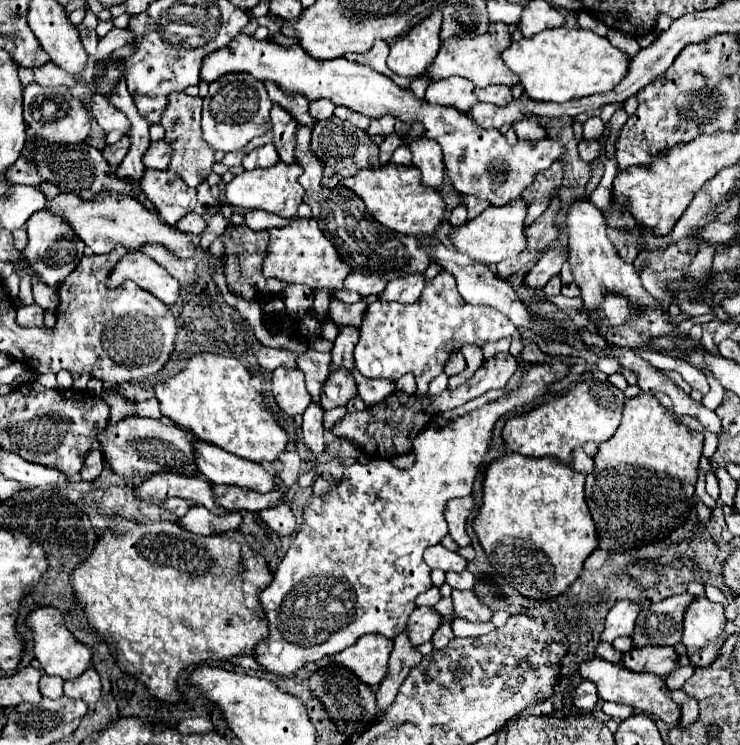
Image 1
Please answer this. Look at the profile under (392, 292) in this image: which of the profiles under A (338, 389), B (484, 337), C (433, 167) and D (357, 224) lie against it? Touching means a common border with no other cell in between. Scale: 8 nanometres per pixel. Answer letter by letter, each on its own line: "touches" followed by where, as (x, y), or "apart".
A: apart
B: touches (404, 303)
C: apart
D: touches (405, 276)

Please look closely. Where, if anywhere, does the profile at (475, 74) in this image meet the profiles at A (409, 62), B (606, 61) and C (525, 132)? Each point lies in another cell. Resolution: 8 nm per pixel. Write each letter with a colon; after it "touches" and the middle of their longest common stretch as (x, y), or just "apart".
A: touches (434, 57)
B: touches (506, 64)
C: apart

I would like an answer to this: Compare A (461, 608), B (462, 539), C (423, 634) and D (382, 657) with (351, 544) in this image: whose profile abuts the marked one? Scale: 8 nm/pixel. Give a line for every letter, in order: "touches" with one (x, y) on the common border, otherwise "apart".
A: apart
B: touches (446, 509)
C: touches (407, 618)
D: touches (361, 636)

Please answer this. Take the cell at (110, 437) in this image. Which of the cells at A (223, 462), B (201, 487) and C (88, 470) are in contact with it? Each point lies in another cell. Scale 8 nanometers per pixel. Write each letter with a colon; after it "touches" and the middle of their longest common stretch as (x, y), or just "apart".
A: touches (194, 456)
B: touches (175, 471)
C: touches (102, 455)

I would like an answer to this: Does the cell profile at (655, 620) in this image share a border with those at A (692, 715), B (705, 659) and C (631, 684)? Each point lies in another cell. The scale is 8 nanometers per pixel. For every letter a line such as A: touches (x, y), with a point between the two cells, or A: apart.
A: apart
B: touches (682, 617)
C: apart

